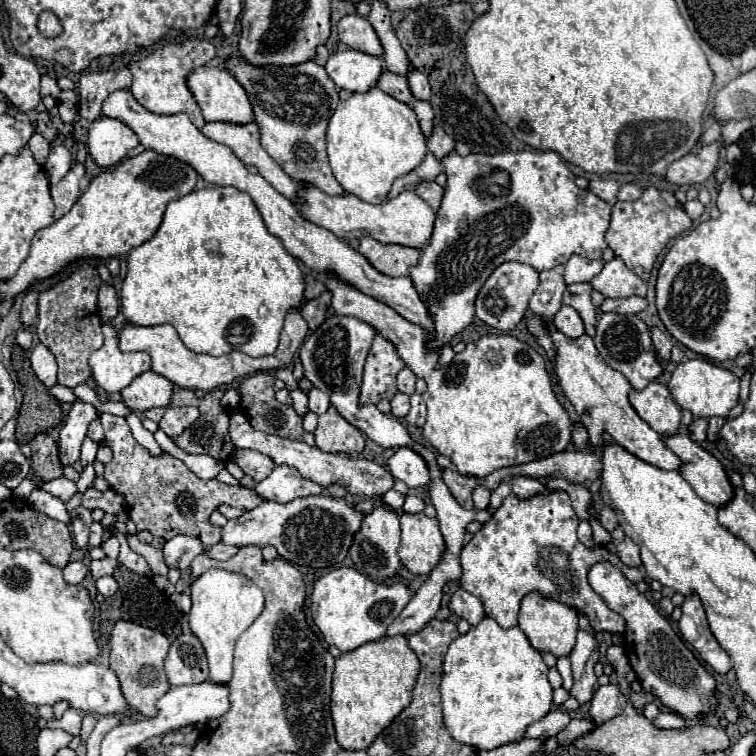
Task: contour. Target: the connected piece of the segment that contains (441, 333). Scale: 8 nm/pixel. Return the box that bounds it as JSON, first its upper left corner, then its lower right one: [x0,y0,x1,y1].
[410,150,612,350]

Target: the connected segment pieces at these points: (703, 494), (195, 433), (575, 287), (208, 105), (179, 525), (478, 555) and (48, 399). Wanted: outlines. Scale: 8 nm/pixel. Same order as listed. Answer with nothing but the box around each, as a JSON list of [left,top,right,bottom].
[[664,432,732,506],[172,390,234,462],[562,284,596,338],[188,66,254,124],[100,414,262,552],[460,492,642,634],[12,346,62,444]]

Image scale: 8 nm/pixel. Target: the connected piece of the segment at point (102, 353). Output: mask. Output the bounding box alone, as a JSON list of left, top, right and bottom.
[90,324,150,392]

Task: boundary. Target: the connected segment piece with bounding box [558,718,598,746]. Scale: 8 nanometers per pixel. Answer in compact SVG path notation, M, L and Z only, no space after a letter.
M574 718L560 734L558 734L558 740L562 746L568 746L572 740L576 740L578 736L586 736L588 732L592 732L598 724L594 720L584 720L584 718Z

